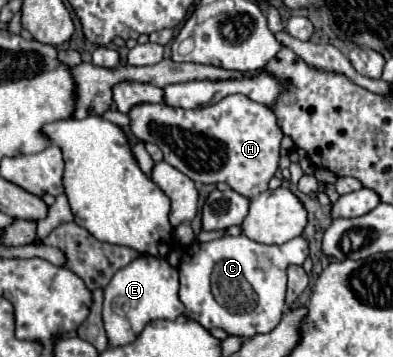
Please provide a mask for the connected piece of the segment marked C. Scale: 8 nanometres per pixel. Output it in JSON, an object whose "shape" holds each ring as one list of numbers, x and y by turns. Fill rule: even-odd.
{"shape":[[246,235,198,243,194,241,184,249,178,271,180,271,180,291,178,297,184,303,184,315,198,321,206,329,222,327,230,335,254,337,258,333,272,331,286,308,286,269,290,263,304,263,308,257,308,241,296,237,284,245,262,245],[258,257,270,257,272,267,260,269]]}

